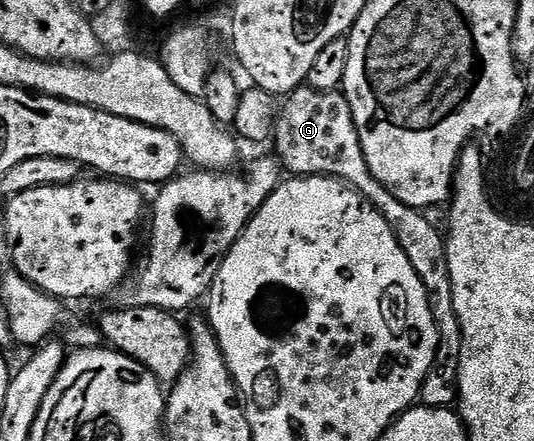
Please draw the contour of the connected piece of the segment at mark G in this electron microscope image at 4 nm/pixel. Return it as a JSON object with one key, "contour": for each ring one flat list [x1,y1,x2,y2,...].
{"contour":[[300,86,284,97,285,104,275,116,275,141,277,140,276,159,280,160,284,171,293,176,335,176,338,180,353,185,373,207,378,208,383,218,393,227,411,270,419,274,431,314,437,327,437,353,433,359,427,378,419,397,420,403,427,408,448,408,458,403,457,371,461,357,461,327,455,314,455,298,451,290,451,266,447,262,446,237,428,220,428,215,407,206,391,194,391,190,373,177,367,166,367,158,361,149,355,118,347,102,344,91,324,92,312,86]]}

